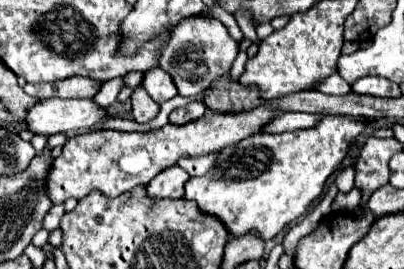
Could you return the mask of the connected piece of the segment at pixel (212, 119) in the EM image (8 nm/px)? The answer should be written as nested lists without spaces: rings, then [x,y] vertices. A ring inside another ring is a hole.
[[[259,106],[247,112],[211,112],[207,110],[203,118],[185,124],[185,126],[173,126],[173,124],[165,124],[159,130],[151,130],[151,132],[119,132],[119,130],[97,130],[97,132],[87,132],[75,138],[69,138],[63,146],[63,152],[59,158],[55,158],[51,162],[51,168],[47,172],[45,178],[45,188],[47,188],[47,196],[53,204],[63,204],[67,198],[75,198],[75,200],[83,200],[89,192],[99,190],[103,196],[115,198],[135,186],[143,186],[149,184],[149,180],[153,180],[159,172],[163,172],[165,168],[171,168],[179,162],[179,158],[183,156],[205,156],[211,152],[221,152],[227,146],[235,146],[237,142],[241,142],[243,138],[249,138],[257,132],[261,132],[271,120],[275,120],[279,114],[269,108],[269,106]]]

